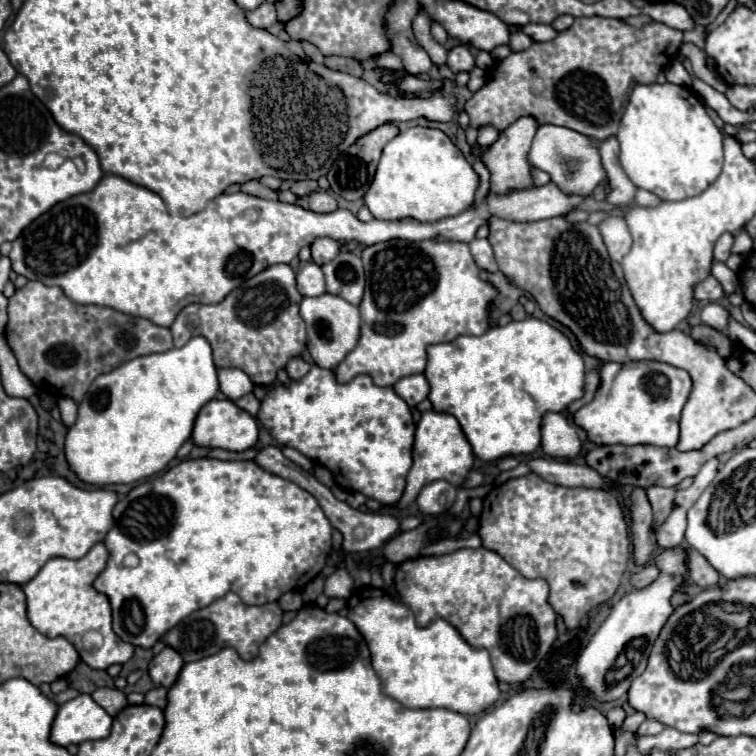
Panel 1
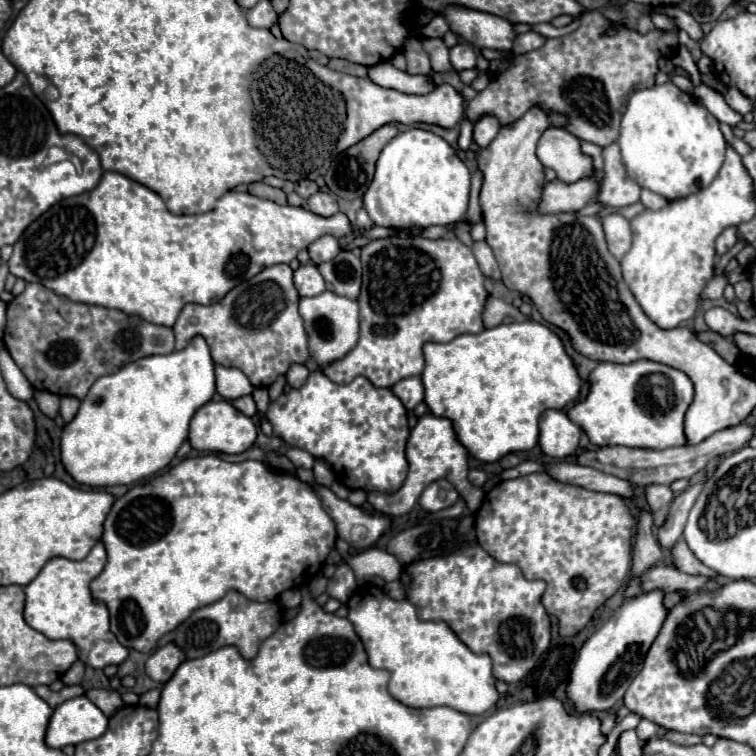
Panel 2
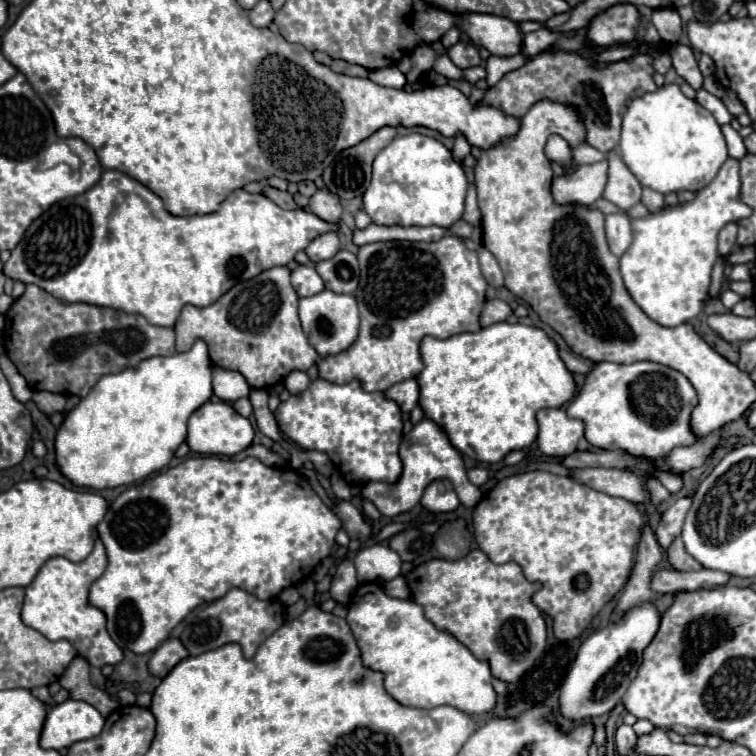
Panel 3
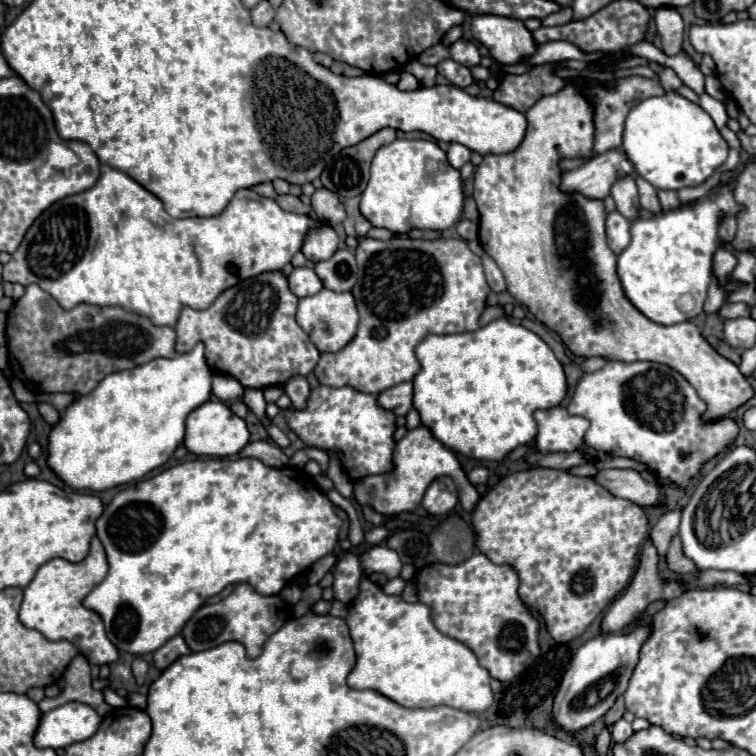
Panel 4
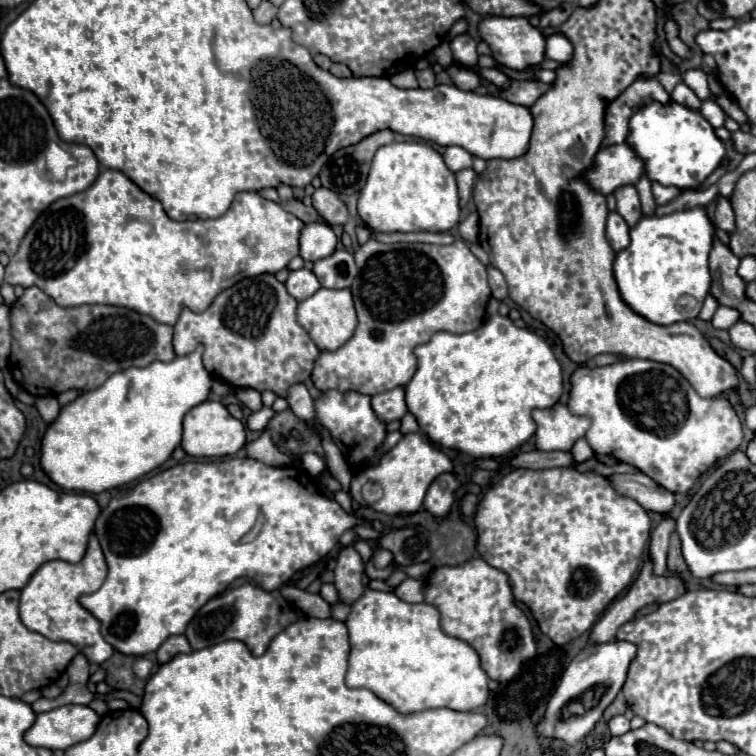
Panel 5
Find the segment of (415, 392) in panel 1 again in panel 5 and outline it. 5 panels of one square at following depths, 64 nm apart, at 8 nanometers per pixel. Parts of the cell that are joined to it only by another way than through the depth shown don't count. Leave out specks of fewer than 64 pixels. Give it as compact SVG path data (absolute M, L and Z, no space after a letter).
M398 386L394 390L388 392L380 392L376 396L372 396L372 408L374 412L384 420L384 422L392 422L392 420L400 420L406 412L406 388Z

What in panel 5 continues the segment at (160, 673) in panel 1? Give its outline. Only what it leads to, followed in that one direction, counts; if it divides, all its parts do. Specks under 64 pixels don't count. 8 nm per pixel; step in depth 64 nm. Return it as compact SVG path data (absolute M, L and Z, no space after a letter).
M170 636L156 652L156 658L158 658L158 664L166 664L168 660L172 660L176 654L182 654L182 652L190 652L190 644L186 640L186 636Z

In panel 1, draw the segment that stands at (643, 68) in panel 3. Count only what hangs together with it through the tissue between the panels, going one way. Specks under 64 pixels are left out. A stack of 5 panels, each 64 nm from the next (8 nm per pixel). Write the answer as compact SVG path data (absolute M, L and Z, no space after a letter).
M576 18L574 24L568 30L558 32L554 40L532 44L528 50L512 52L508 58L496 62L488 74L488 82L478 92L474 92L474 96L464 104L464 110L470 116L472 128L494 126L498 132L502 132L518 118L532 116L538 124L558 124L576 132L584 132L594 140L604 140L616 134L622 108L632 90L630 86L634 82L652 84L664 70L664 64L676 60L680 44L682 32L660 22L648 22L640 28L634 28L614 18Z

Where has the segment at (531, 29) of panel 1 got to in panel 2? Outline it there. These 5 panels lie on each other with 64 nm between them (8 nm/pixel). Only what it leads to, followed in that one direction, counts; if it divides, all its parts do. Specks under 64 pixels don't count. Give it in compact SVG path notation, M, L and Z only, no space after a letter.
M574 18L574 22L564 28L554 28L552 24L536 24L536 26L532 26L532 30L536 34L540 34L542 38L560 38L560 36L566 36L568 32L574 32L576 24L578 24L578 18Z

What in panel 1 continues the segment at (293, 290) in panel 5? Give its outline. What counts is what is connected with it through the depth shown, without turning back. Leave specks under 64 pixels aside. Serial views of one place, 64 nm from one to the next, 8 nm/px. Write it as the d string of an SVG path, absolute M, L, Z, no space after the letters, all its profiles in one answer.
M306 262L296 272L298 290L302 296L320 296L326 292L326 282L322 268L316 262Z

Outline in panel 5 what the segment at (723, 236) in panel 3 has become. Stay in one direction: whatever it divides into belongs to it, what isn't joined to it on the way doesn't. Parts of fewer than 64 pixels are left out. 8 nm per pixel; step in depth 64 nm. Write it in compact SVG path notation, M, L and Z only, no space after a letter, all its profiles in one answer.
M718 198L716 202L716 216L714 216L714 222L720 230L724 230L726 234L732 234L734 232L734 212L732 212L732 206L730 206L730 200L728 198Z

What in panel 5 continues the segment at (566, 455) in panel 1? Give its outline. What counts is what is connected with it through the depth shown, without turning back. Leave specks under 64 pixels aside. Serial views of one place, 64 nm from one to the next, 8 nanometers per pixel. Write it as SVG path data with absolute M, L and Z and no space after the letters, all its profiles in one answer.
M556 404L546 410L534 410L532 418L538 424L536 448L544 452L570 452L574 442L580 440L590 426L590 420L586 416L572 414L564 404Z

